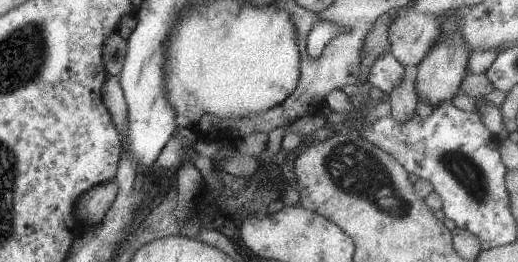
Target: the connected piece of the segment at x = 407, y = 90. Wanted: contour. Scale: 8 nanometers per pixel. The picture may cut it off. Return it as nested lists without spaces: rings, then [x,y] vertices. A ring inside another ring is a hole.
[[[414,70],[407,71],[405,79],[389,93],[391,115],[395,121],[403,123],[416,116],[419,97],[415,91]]]

